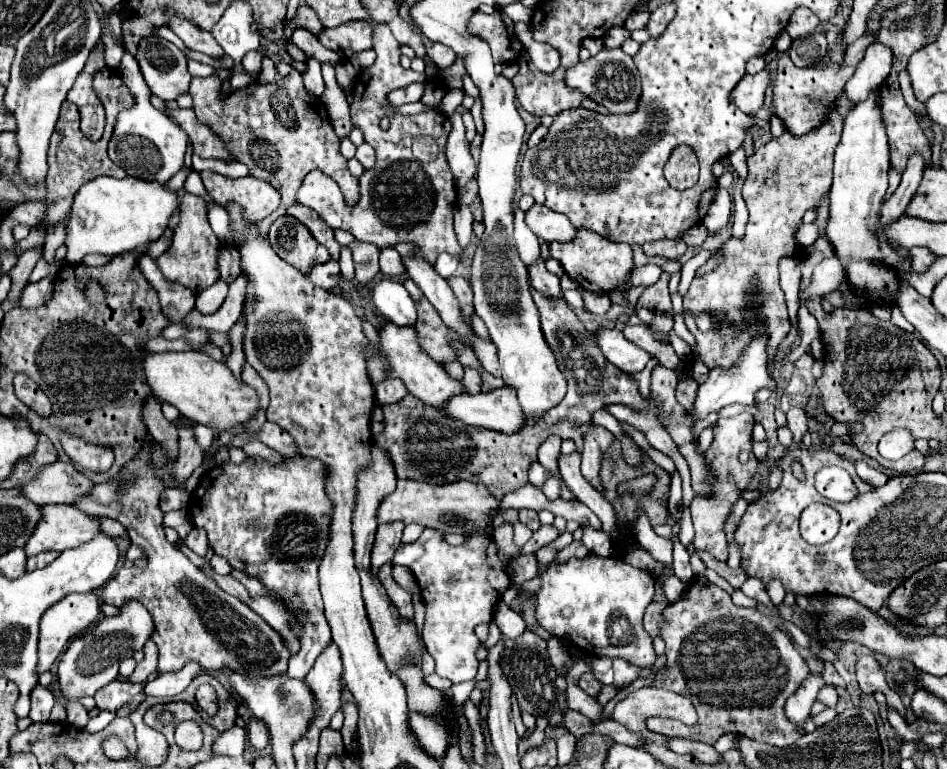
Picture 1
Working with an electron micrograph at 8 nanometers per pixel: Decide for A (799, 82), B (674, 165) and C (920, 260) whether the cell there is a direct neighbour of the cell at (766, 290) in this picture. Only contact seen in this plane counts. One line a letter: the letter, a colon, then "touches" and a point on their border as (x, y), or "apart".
A: touches (813, 128)
B: apart
C: apart

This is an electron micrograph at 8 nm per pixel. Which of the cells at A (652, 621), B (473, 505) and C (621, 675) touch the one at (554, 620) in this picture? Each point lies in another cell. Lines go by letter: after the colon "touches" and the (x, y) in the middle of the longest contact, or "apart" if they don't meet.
A: touches (642, 621)
B: apart
C: touches (627, 661)

